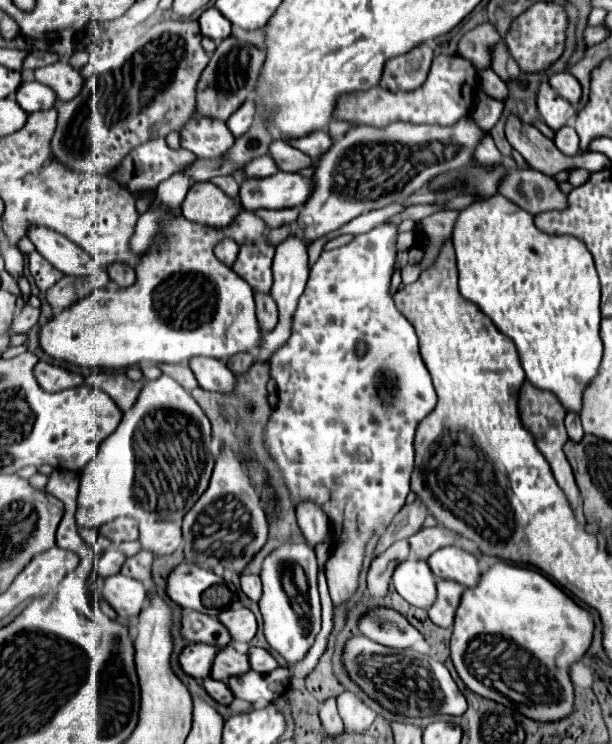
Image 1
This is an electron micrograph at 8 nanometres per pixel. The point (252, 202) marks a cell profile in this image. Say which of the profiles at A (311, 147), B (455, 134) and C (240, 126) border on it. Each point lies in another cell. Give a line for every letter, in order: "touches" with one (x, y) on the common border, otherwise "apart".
A: apart
B: touches (311, 193)
C: apart

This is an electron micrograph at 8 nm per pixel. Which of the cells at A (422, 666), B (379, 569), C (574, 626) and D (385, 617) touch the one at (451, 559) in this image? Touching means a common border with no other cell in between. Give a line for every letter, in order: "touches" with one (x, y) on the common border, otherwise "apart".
A: apart
B: apart
C: touches (478, 581)
D: apart

